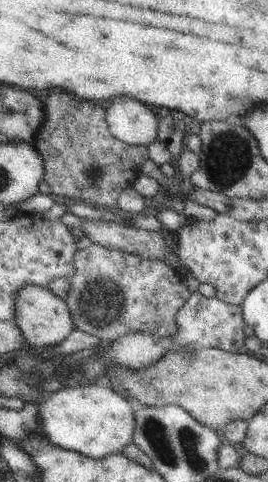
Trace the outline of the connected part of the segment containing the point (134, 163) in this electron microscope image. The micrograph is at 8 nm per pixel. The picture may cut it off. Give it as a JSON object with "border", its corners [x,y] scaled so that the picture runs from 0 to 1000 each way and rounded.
{"border":[[[194,189],[160,203],[160,261],[131,278],[119,299],[168,332],[168,378],[183,382],[190,398],[235,407],[265,407],[325,423],[418,434],[437,429],[444,407],[466,390],[493,386],[526,359],[534,340],[556,332],[552,305],[485,301],[429,286],[399,257],[392,216],[299,205],[243,189]]]}

